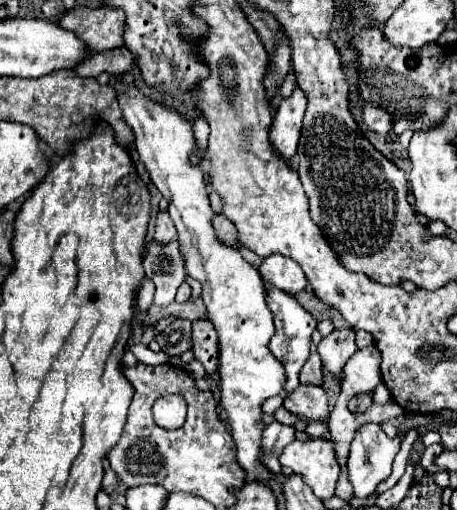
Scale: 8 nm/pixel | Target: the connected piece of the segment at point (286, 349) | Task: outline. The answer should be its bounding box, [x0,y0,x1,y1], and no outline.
[267,285,317,395]

